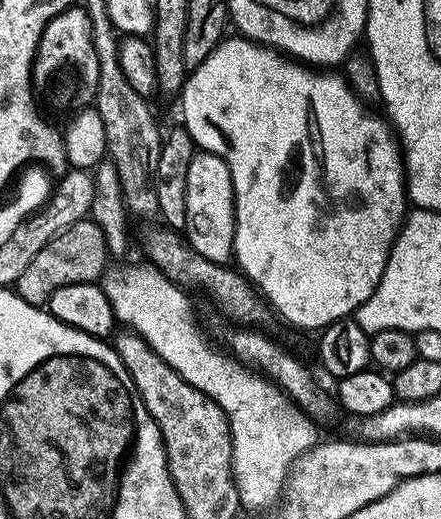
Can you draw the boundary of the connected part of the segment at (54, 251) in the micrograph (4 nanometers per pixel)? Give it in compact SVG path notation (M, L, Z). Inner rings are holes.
M87 218L64 230L56 239L48 242L48 246L44 246L44 250L40 250L32 262L28 262L28 270L20 274L16 291L20 298L24 298L24 302L42 306L62 286L101 281L107 268L106 232L94 218Z

